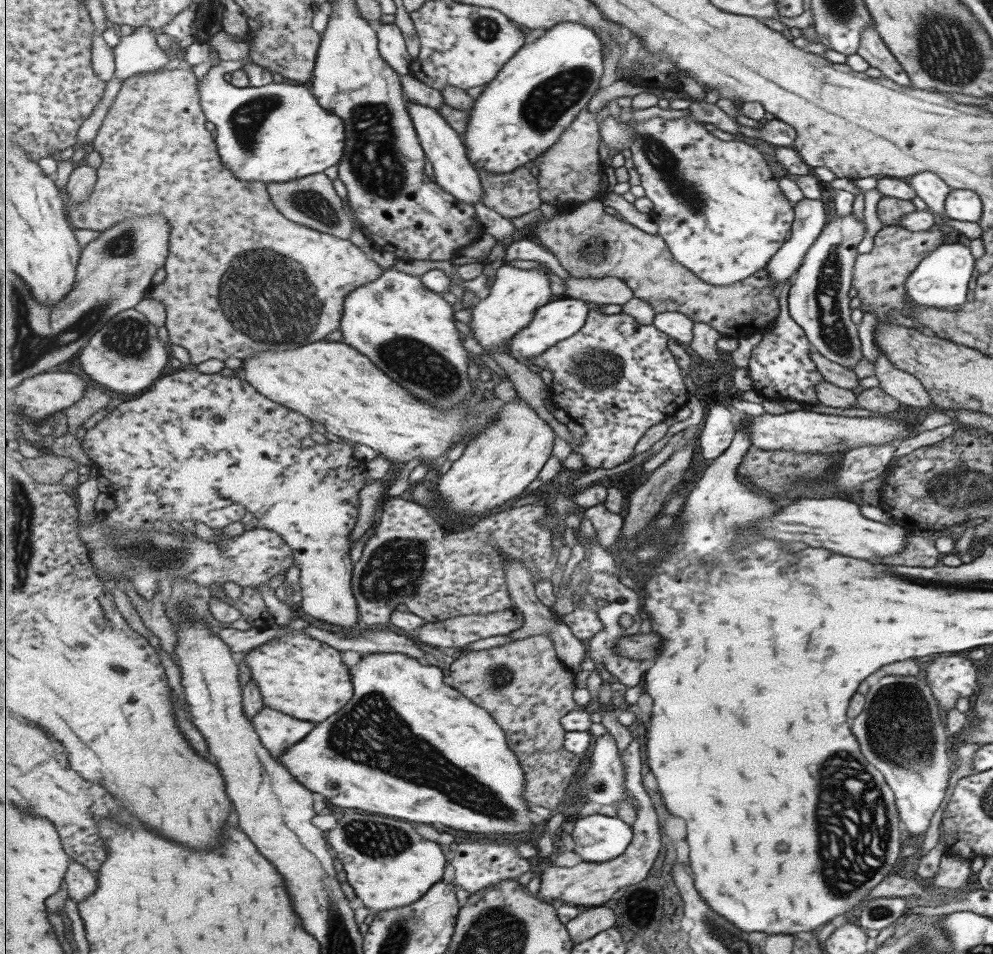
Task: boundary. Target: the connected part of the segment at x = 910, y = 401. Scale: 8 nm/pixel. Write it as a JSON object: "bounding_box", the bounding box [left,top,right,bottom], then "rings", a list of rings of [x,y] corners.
{"bounding_box":[872,351,931,408],"rings":[[[878,351],[879,354],[872,364],[878,387],[901,404],[913,408],[927,408],[931,402],[922,384],[912,374],[897,370],[883,352]]]}

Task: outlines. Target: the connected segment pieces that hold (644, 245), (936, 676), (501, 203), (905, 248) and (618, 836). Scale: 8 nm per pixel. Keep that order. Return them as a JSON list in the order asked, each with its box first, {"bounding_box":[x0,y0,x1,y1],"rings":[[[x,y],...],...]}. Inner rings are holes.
[{"bounding_box":[533,200,779,339],"rings":[[[600,200],[584,202],[573,211],[557,213],[553,218],[541,218],[533,234],[571,276],[620,278],[634,290],[635,297],[650,302],[656,314],[682,312],[694,322],[710,324],[721,335],[738,339],[755,332],[763,334],[779,312],[777,296],[765,269],[731,287],[709,284],[673,256],[661,234],[643,232],[620,216],[607,214]]]},{"bounding_box":[925,656,977,713],"rings":[[[939,656],[925,670],[925,682],[941,713],[954,708],[958,698],[972,699],[977,686],[977,668],[961,656]]]},{"bounding_box":[477,166,544,218],"rings":[[[519,166],[515,172],[501,174],[477,170],[485,191],[482,202],[504,218],[523,216],[544,202],[539,181],[531,174],[530,166]]]},{"bounding_box":[850,226,945,322],"rings":[[[898,226],[883,227],[875,234],[871,250],[868,253],[858,253],[855,257],[850,287],[855,289],[857,298],[861,301],[859,309],[863,313],[871,312],[871,314],[875,314],[876,322],[888,322],[887,312],[889,310],[898,310],[904,313],[908,308],[909,300],[907,294],[905,294],[903,284],[906,283],[907,277],[912,274],[919,261],[928,252],[945,242],[945,234],[935,226],[932,227],[933,230],[929,228],[929,230],[923,230],[923,232],[909,232],[909,230],[899,228]]]},{"bounding_box":[573,813,634,862],"rings":[[[595,813],[574,821],[573,851],[585,862],[619,858],[634,840],[634,828],[618,816]]]}]

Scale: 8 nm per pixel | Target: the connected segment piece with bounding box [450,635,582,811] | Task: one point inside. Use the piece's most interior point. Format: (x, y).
(524, 684)

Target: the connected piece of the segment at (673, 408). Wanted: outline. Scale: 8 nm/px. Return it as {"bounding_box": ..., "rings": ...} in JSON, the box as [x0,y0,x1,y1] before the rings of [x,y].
{"bounding_box":[534,305,689,470],"rings":[[[592,305],[586,326],[577,335],[554,344],[540,357],[534,358],[536,369],[547,369],[552,373],[550,386],[551,402],[575,420],[584,430],[580,445],[574,452],[582,455],[587,470],[615,468],[633,458],[633,448],[655,424],[673,417],[673,414],[689,402],[683,372],[671,350],[667,348],[670,336],[654,324],[639,324],[633,316],[625,313],[603,314]]]}

